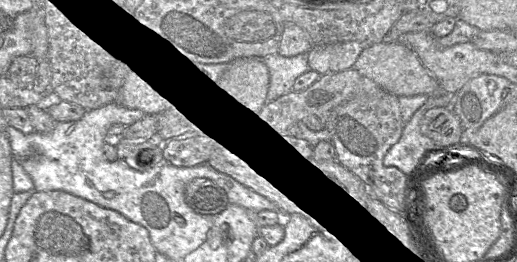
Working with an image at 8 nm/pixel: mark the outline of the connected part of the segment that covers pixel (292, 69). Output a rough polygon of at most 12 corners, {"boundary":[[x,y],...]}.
{"boundary":[[307,53],[263,57],[270,76],[267,102],[291,92],[310,70]]}

